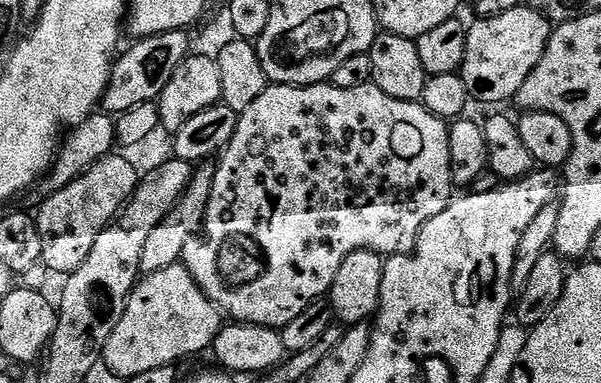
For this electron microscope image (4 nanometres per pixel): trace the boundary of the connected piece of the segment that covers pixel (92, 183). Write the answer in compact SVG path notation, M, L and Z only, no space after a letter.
M112 154L101 158L81 178L69 182L61 190L42 201L37 213L37 221L43 239L42 264L49 270L61 270L65 273L76 272L89 258L93 242L110 228L119 213L127 206L141 179L140 169L135 169L125 157Z

